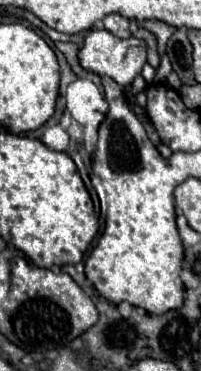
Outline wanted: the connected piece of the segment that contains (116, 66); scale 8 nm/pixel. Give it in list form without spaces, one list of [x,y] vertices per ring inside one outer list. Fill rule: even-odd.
[[[92,28],[84,36],[84,44],[80,48],[78,58],[80,58],[80,64],[86,70],[90,70],[90,72],[94,72],[98,76],[110,76],[120,86],[128,86],[142,72],[142,66],[148,60],[146,50],[148,50],[146,42],[140,40],[140,38],[130,36],[130,38],[122,40],[122,38],[116,38],[114,34],[110,34],[108,30],[104,30],[104,28]]]

